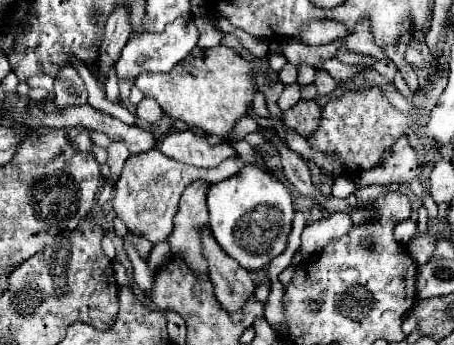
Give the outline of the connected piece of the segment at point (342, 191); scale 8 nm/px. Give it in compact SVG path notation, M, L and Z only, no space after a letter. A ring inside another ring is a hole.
M339 175L333 177L333 185L331 185L331 195L333 197L349 197L351 193L355 193L355 183L351 181L349 175Z

